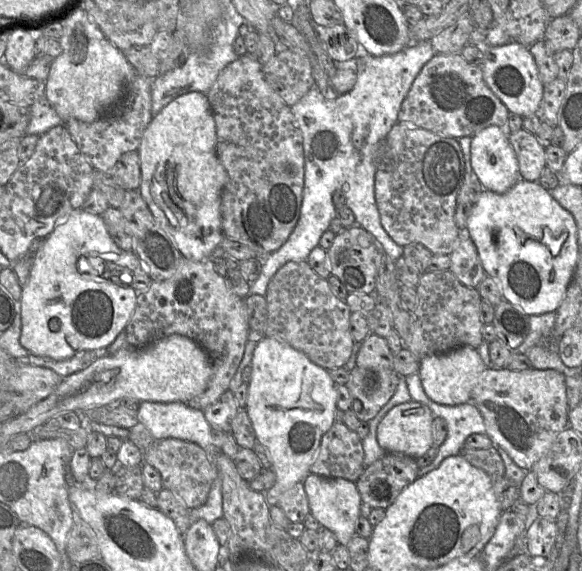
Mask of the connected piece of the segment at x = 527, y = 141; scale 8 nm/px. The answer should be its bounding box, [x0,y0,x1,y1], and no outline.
[508,129,546,181]

